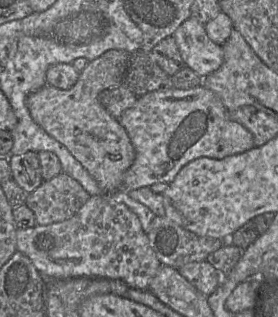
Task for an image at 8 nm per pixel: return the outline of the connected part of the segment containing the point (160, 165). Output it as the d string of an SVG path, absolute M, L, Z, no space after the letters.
M203 85L148 92L125 110L118 121L135 150L134 162L123 176L120 190L125 191L155 183L170 184L183 166L197 158L222 159L255 147L252 133L231 120L219 97Z

